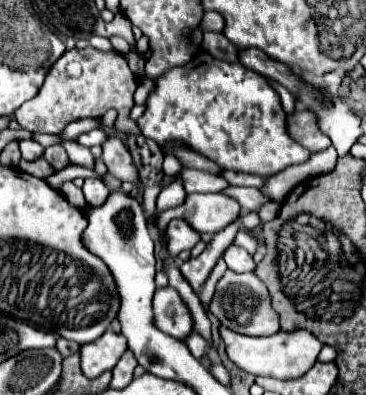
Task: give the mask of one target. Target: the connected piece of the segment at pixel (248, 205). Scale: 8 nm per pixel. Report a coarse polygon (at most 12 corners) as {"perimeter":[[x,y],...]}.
{"perimeter":[[230,187],[224,193],[240,201],[242,211],[260,211],[272,201],[254,187]]}

